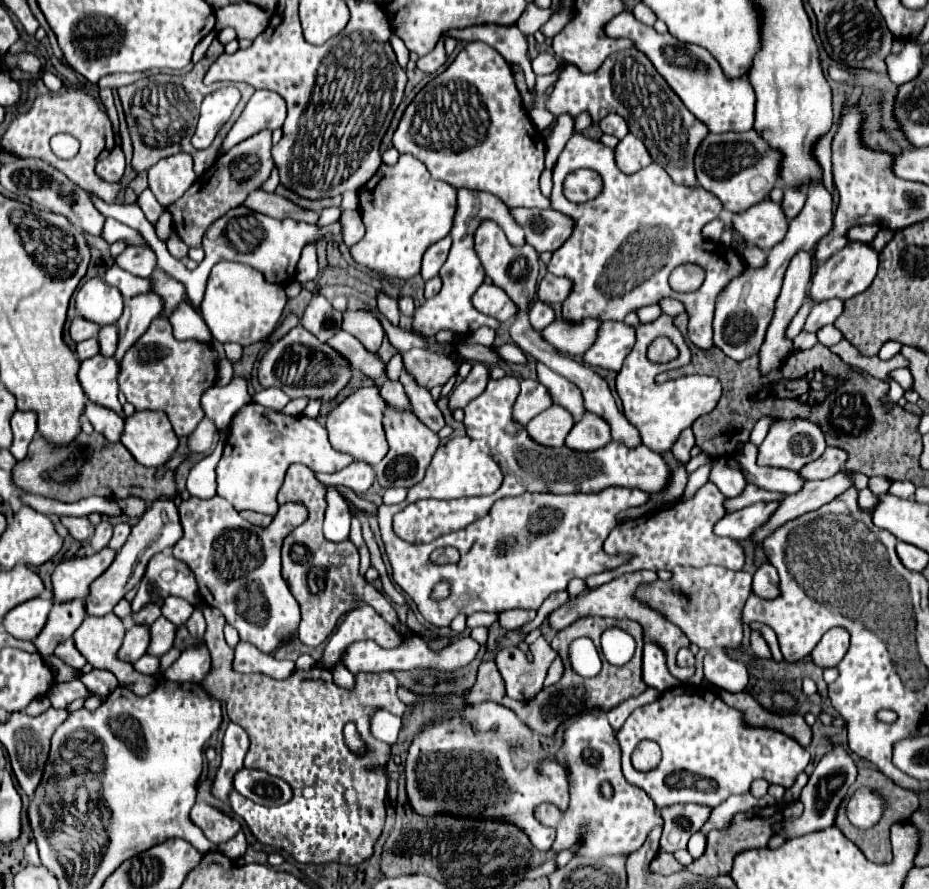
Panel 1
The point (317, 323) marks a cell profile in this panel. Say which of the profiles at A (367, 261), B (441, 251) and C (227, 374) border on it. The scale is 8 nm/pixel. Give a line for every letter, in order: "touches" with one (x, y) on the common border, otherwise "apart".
A: apart
B: apart
C: apart

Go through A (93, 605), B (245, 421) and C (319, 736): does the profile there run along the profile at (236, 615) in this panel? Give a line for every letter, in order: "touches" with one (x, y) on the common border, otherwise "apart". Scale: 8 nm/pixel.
A: touches (181, 528)
B: touches (228, 501)
C: touches (215, 608)

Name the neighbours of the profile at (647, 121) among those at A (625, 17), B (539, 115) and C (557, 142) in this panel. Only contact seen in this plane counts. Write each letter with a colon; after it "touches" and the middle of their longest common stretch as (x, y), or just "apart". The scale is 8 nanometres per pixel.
A: touches (672, 90)
B: touches (548, 110)
C: touches (567, 112)

